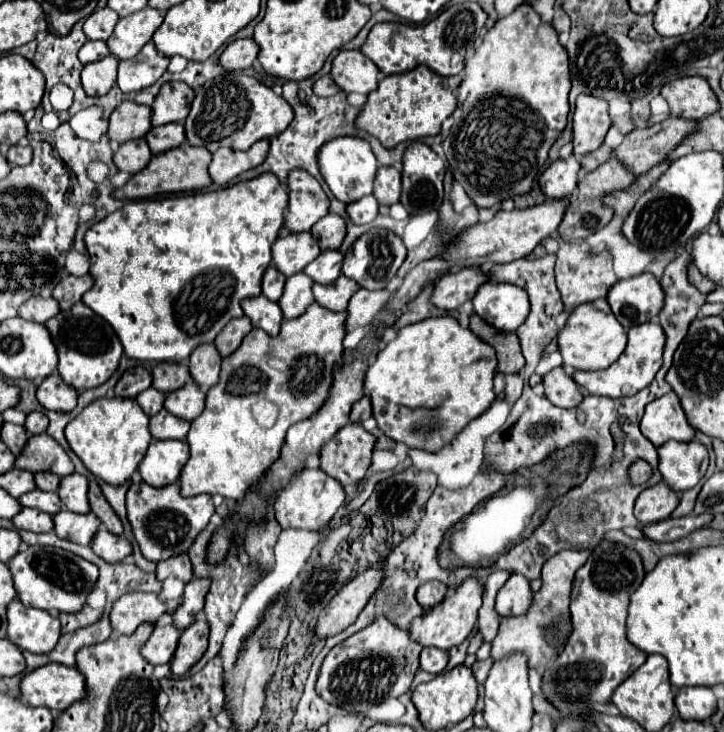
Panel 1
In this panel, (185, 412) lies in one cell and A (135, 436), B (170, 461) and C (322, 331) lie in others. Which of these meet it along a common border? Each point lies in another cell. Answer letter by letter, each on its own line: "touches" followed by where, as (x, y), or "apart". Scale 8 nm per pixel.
A: apart
B: apart
C: touches (202, 409)

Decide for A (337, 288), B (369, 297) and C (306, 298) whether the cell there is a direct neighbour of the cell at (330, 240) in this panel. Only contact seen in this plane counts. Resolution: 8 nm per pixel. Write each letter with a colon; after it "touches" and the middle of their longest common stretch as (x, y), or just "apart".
A: apart
B: apart
C: apart

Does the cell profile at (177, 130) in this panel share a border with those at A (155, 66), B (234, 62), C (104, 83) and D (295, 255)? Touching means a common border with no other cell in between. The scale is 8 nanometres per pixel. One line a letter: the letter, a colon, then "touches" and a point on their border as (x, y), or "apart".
A: apart
B: apart
C: apart
D: apart

